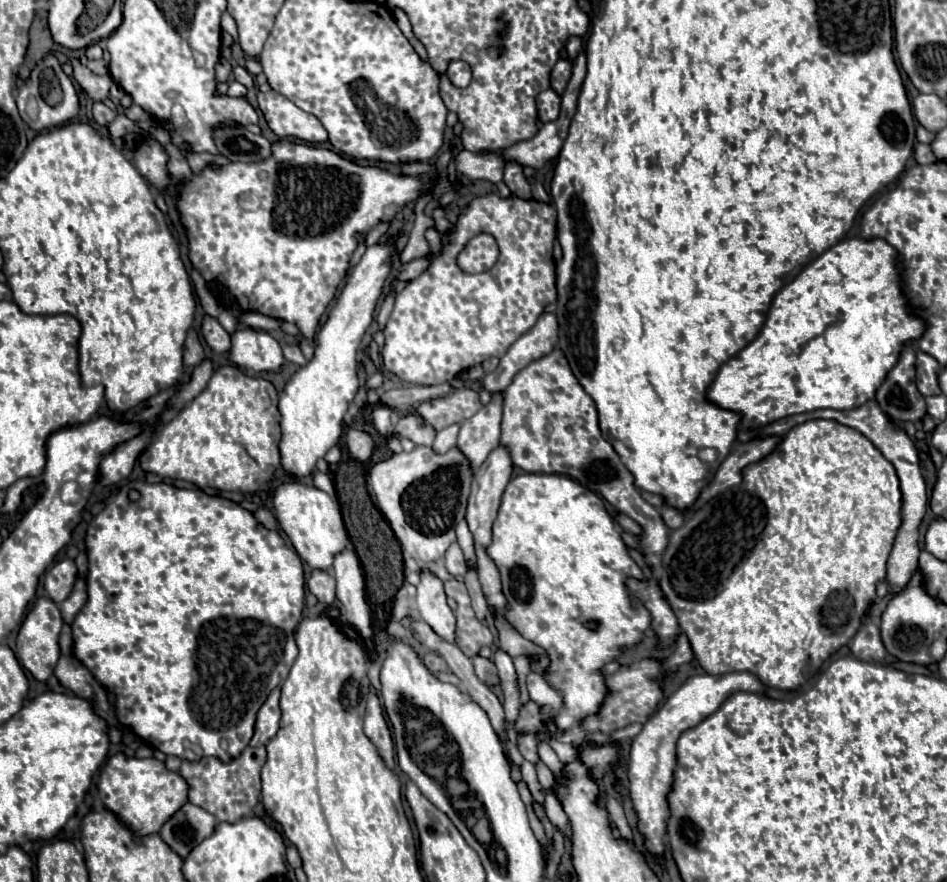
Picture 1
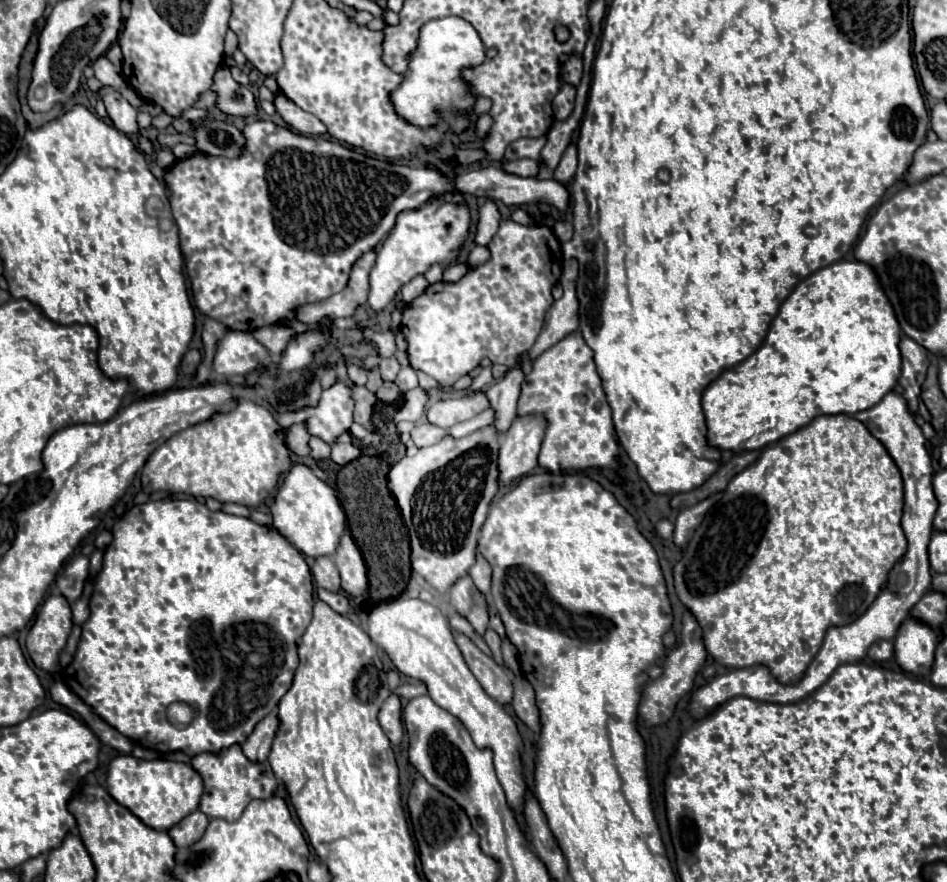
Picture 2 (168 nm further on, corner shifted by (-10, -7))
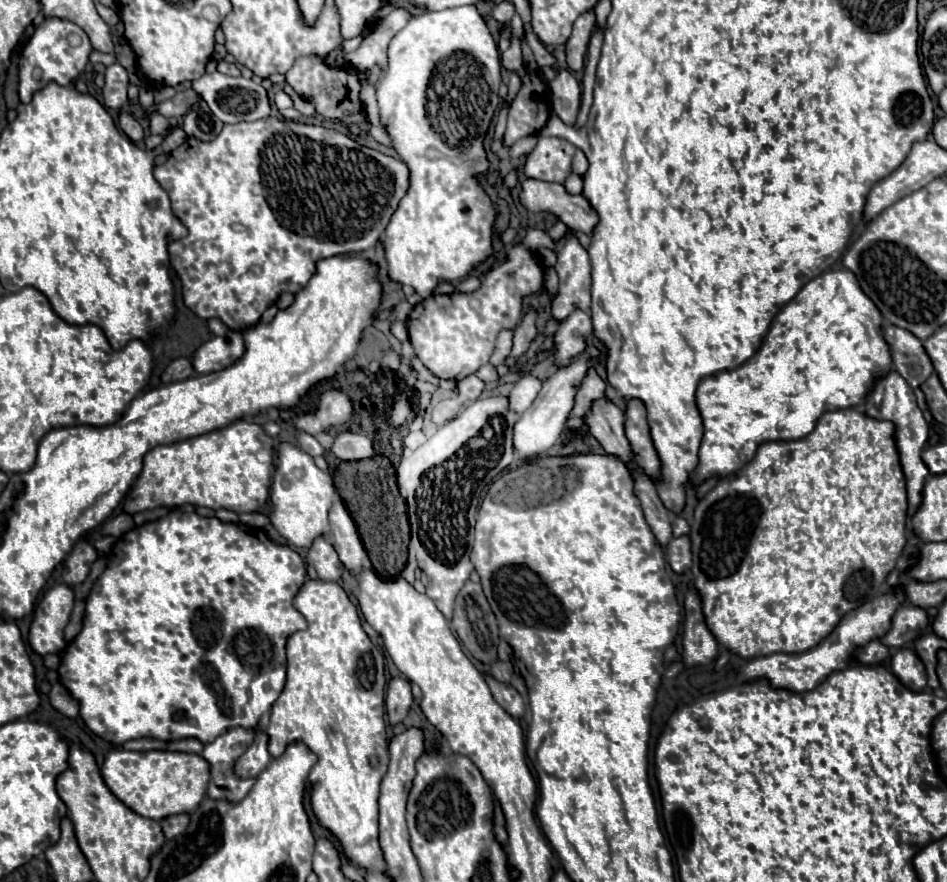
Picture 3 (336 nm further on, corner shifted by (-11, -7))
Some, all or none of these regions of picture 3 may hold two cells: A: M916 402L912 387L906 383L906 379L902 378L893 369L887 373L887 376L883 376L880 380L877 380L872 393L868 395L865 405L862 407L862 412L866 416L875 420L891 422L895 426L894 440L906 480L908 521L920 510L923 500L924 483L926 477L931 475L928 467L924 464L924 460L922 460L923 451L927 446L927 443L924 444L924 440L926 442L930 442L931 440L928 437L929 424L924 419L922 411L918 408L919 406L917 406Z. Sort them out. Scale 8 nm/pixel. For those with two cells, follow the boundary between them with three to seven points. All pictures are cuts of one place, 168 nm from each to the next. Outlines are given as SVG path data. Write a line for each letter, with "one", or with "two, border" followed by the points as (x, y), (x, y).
A: one

